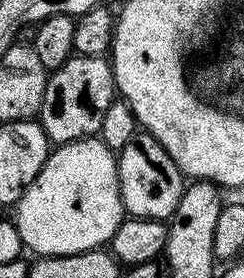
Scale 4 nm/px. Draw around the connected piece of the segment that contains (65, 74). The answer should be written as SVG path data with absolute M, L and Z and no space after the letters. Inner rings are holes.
M72 55L63 66L57 67L48 76L37 120L52 146L67 145L70 141L84 141L86 137L98 134L105 119L105 111L109 111L116 99L115 76L108 58Z

